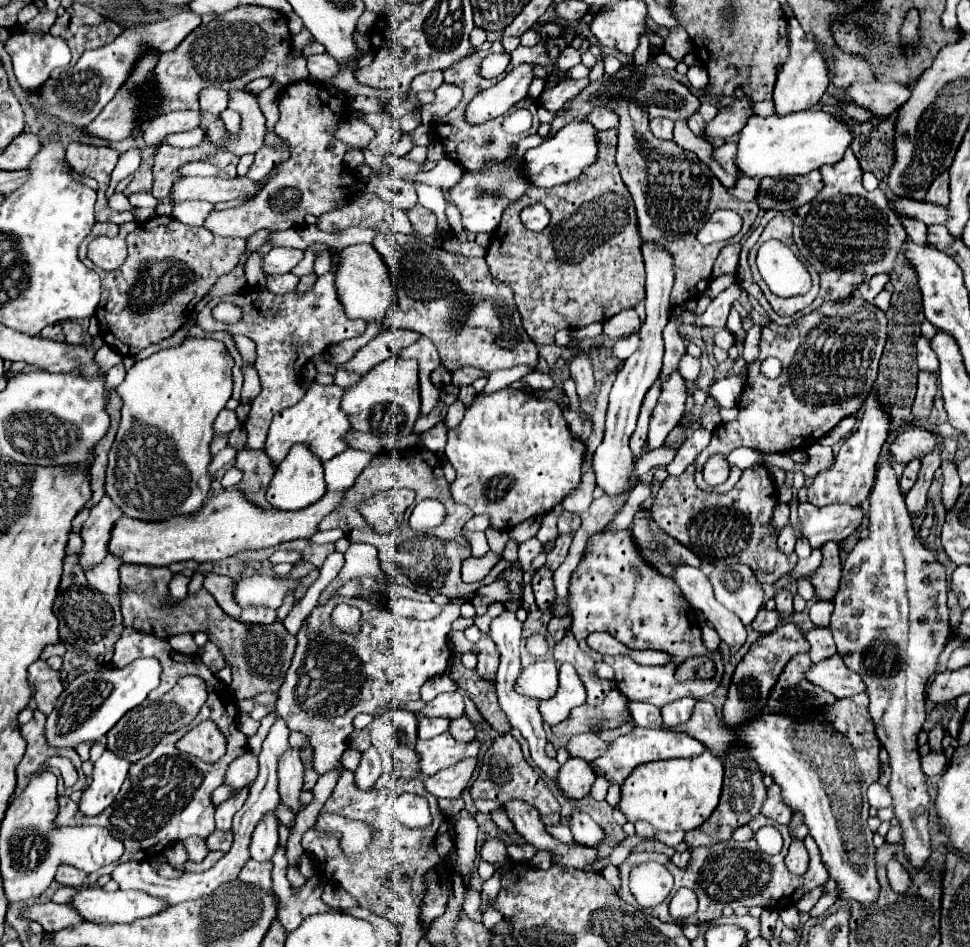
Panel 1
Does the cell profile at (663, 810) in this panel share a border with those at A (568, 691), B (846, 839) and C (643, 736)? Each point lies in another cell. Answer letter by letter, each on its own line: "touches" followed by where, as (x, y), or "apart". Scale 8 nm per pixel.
A: apart
B: touches (714, 754)
C: touches (661, 759)

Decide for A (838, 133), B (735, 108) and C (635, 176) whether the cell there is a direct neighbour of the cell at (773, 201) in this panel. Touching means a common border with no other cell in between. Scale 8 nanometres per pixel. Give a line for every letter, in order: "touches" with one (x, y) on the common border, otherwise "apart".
A: touches (788, 175)
B: apart
C: touches (757, 204)

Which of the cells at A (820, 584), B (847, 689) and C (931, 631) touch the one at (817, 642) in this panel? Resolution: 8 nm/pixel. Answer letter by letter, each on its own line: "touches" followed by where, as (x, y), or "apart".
A: apart
B: touches (825, 659)
C: touches (833, 639)

